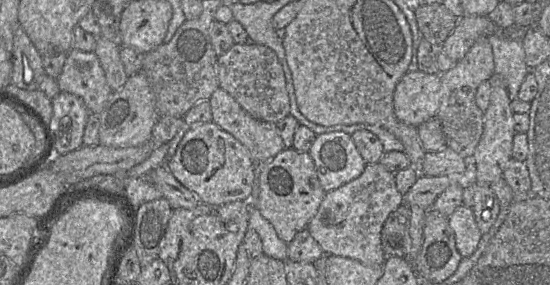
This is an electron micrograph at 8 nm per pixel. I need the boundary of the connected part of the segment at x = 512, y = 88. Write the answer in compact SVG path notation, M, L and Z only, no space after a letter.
M501 33L489 38L493 50L494 75L500 76L509 97L514 100L530 68L526 64L522 41L504 38Z

